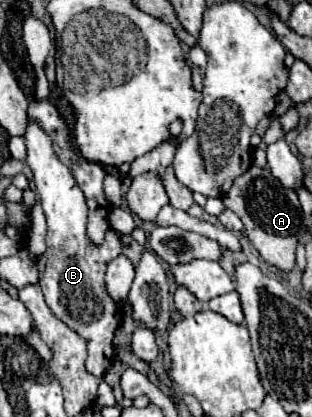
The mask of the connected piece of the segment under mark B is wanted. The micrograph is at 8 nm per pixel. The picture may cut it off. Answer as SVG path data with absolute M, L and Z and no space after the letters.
M38 122L26 124L26 162L34 172L36 192L48 220L48 250L36 260L40 272L40 288L50 310L88 340L88 372L102 376L114 362L114 332L120 324L120 304L114 302L104 284L104 272L112 258L122 254L120 234L110 230L100 246L92 244L86 236L88 206L86 198L76 184L72 172L58 160L52 138Z

